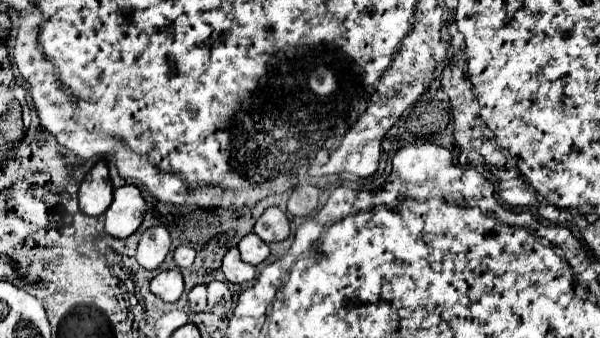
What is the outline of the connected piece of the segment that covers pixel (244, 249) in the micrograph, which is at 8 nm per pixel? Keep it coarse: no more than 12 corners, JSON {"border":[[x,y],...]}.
{"border":[[254,233],[246,235],[238,249],[250,265],[268,259],[270,249]]}

